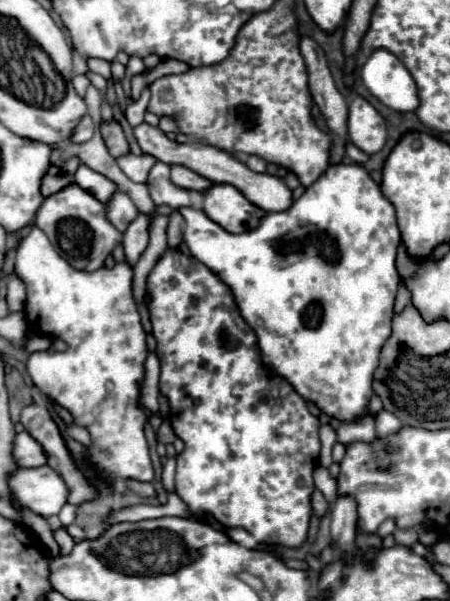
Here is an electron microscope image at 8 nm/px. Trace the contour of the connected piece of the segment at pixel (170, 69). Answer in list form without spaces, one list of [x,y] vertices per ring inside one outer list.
[[[161,60],[159,66],[155,66],[153,72],[143,76],[143,78],[151,78],[151,82],[153,82],[153,80],[161,78],[163,74],[181,74],[181,72],[187,72],[187,70],[189,70],[189,66],[185,62],[179,62],[179,60]]]

